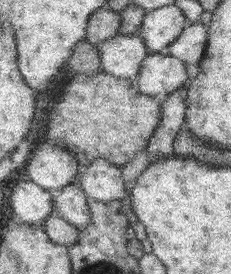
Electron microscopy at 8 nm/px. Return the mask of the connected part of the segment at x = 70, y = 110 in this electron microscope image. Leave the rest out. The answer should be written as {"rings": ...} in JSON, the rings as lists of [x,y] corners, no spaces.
{"rings":[[[105,71],[97,75],[77,73],[64,90],[61,101],[50,111],[47,137],[75,154],[82,165],[93,165],[97,159],[105,158],[121,169],[129,167],[139,151],[148,149],[151,138],[162,125],[161,103],[142,92],[130,79]]]}

